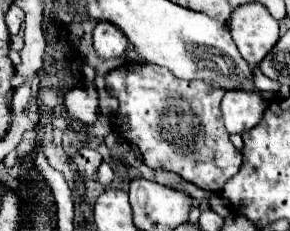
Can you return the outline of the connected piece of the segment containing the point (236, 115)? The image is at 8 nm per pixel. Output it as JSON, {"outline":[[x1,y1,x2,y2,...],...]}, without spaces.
{"outline":[[226,93,222,99,224,127,228,135,242,135,258,125,266,103,256,93]]}

